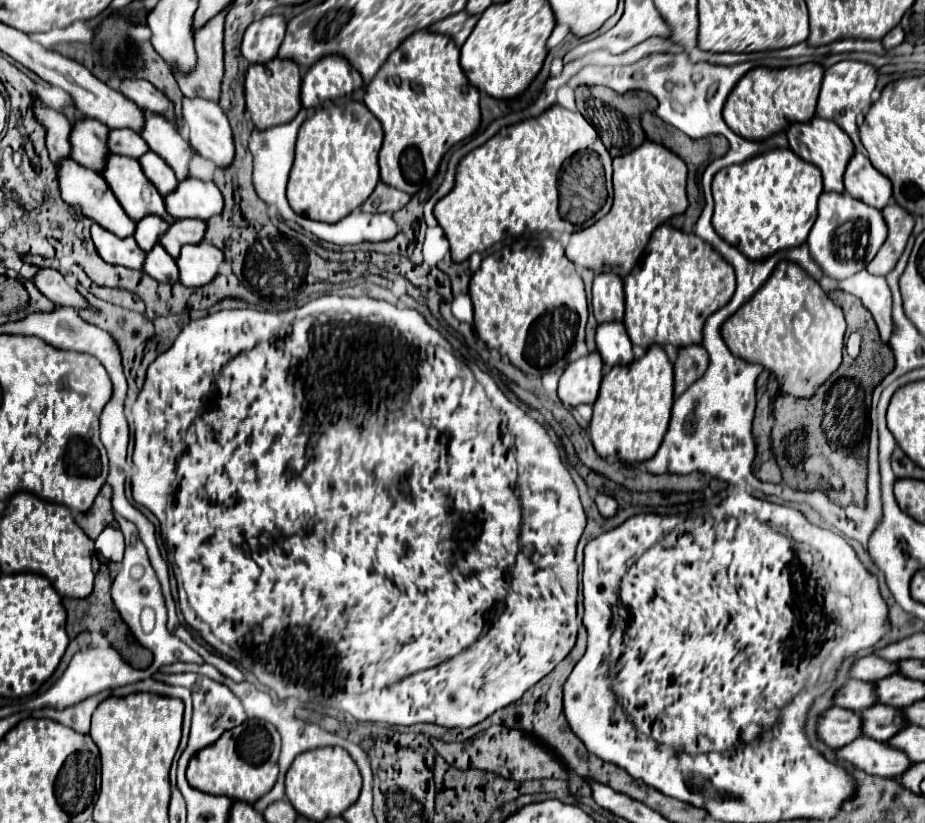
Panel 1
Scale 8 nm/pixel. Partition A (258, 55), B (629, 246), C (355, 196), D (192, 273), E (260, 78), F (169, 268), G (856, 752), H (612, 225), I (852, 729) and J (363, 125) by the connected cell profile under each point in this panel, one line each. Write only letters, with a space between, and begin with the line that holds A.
A
B H
C J
D
E
F
G
I

